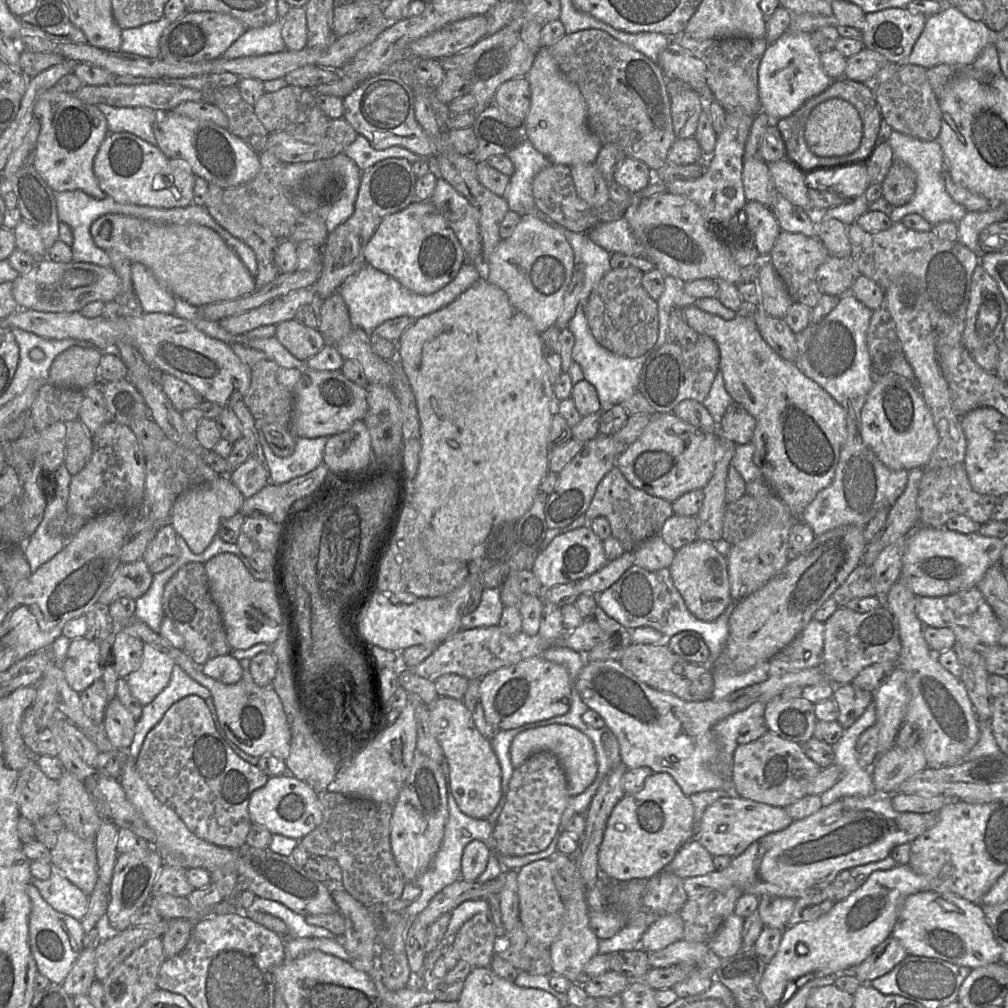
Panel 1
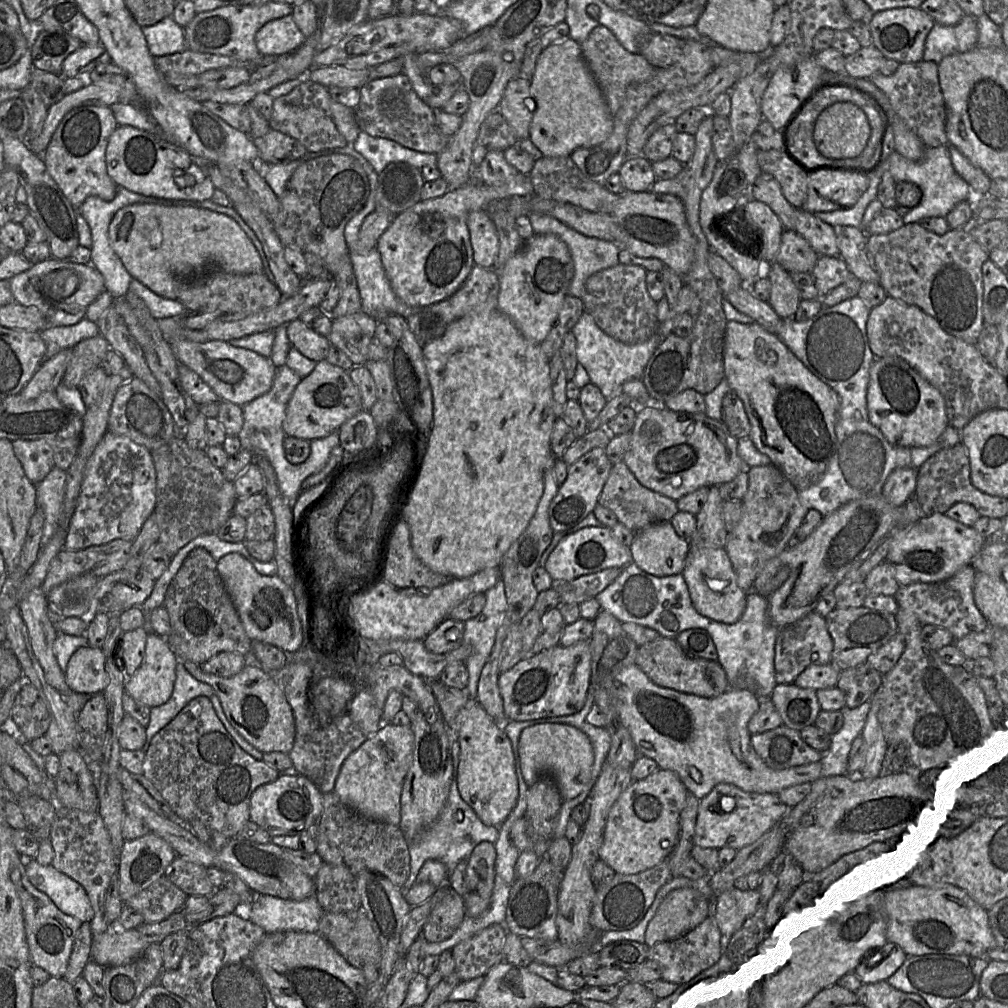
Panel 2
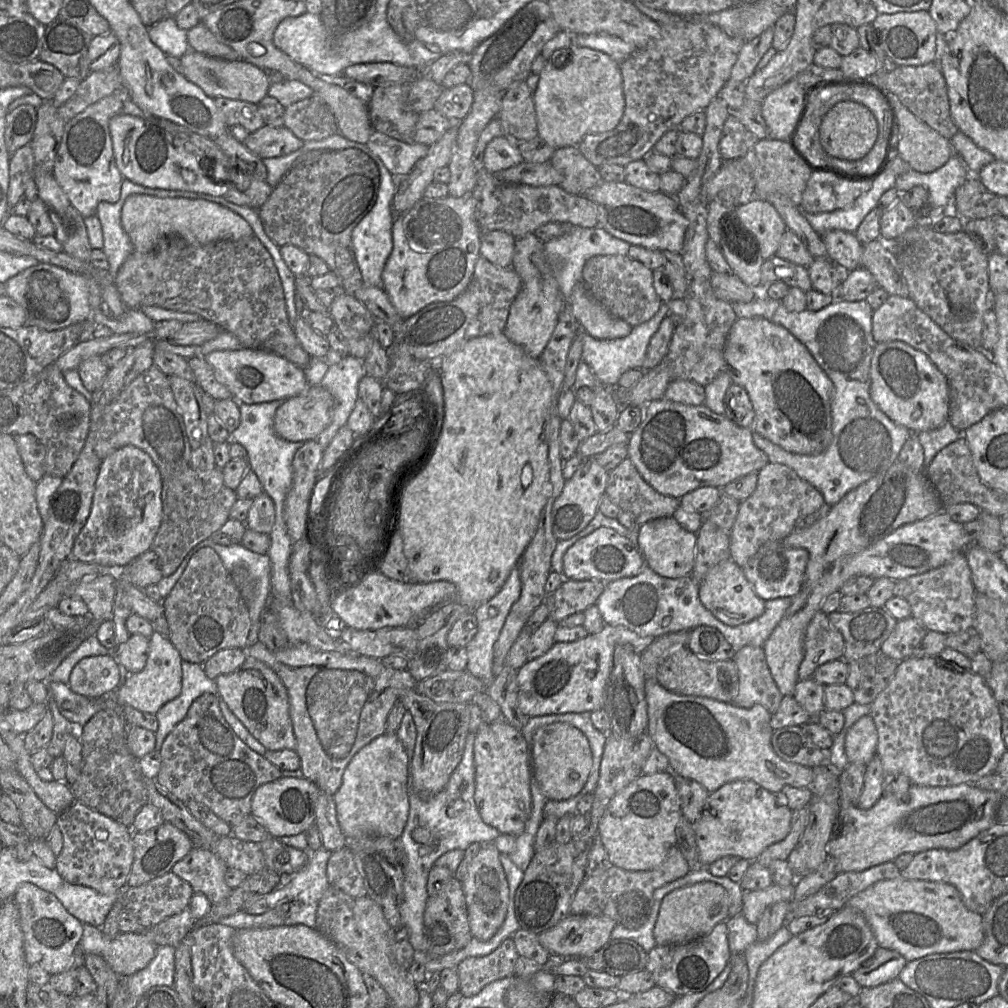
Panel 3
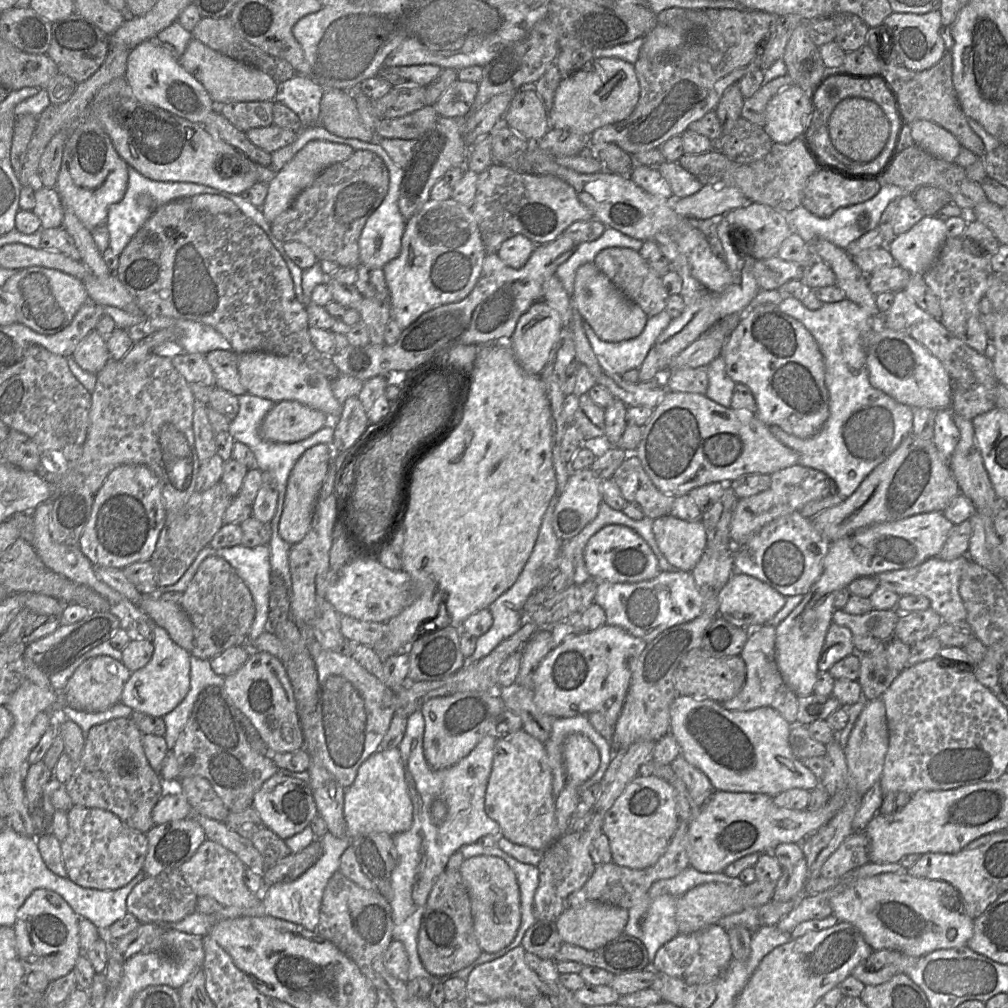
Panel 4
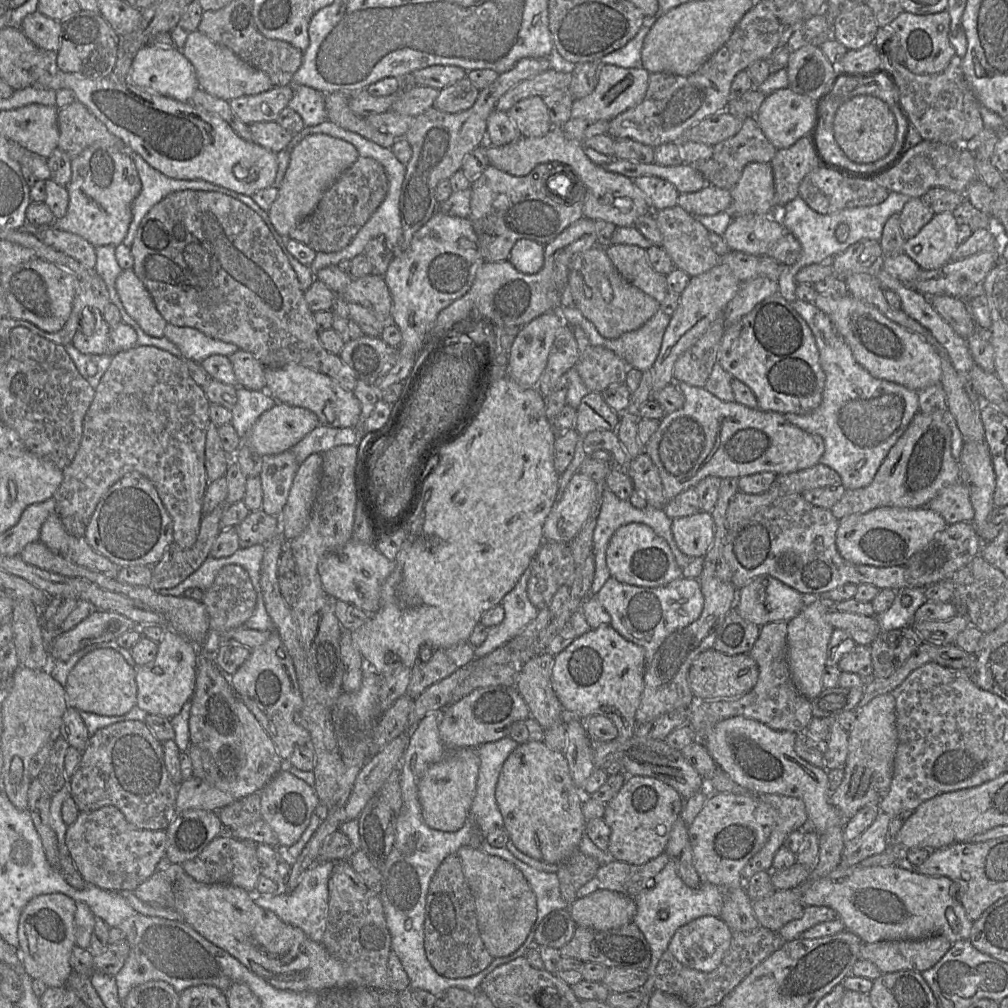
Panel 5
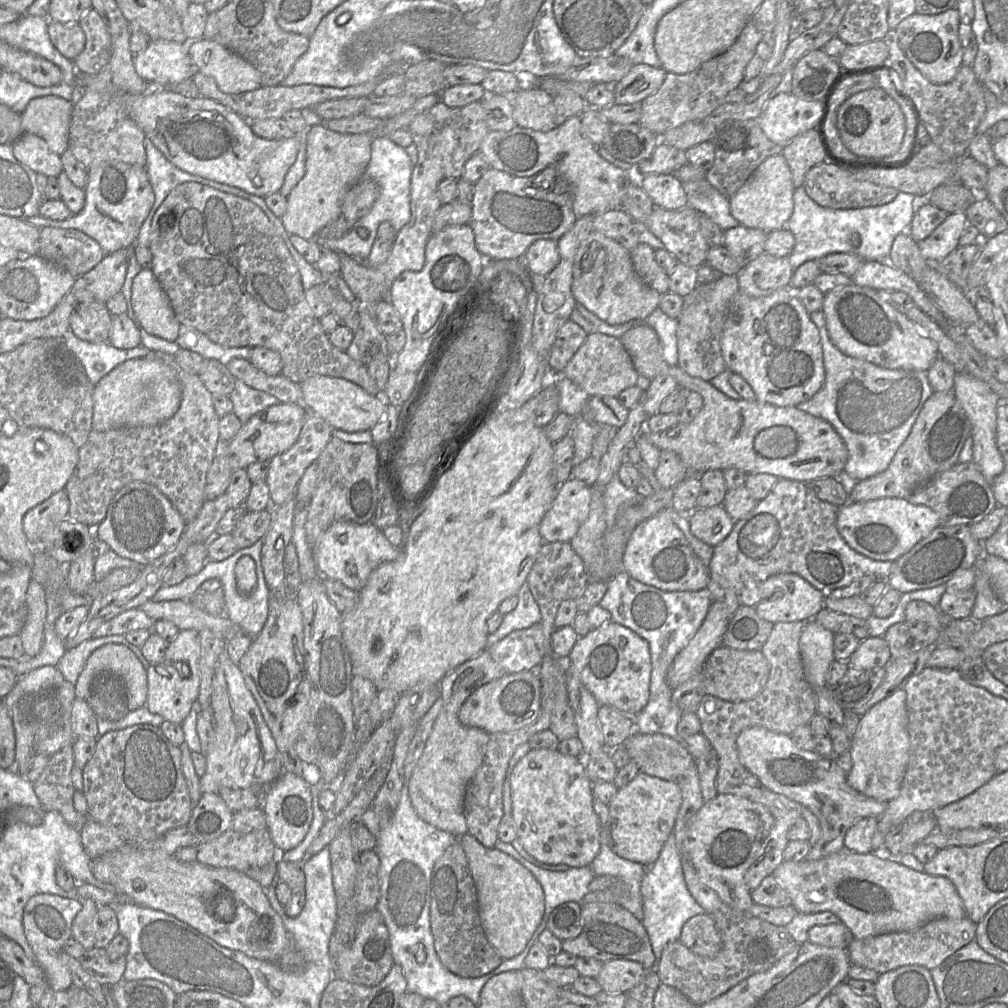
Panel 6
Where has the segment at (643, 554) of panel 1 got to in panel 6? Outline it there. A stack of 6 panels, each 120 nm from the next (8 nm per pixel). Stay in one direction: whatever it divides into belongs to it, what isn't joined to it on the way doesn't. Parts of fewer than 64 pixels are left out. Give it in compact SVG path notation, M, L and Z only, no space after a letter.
M722 505L698 507L689 514L688 520L693 536L713 547L729 535L735 523Z

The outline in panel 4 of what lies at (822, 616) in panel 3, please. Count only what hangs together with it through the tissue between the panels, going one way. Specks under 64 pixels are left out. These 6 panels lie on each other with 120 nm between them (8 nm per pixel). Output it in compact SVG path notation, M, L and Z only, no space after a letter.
M831 623L818 661L818 670L827 671L836 662L855 651L849 628Z

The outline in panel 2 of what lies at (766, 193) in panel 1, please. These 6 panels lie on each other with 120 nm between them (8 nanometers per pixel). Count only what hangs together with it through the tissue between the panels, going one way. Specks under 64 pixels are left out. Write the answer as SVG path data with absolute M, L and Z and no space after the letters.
M762 172L750 189L750 197L768 205L786 230L794 230L796 208L785 199L773 176Z

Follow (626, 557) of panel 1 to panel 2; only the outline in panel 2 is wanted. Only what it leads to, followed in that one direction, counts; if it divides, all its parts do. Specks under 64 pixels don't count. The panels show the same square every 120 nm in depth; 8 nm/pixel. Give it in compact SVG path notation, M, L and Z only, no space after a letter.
M609 568L569 582L555 583L562 604L577 604L596 598L619 577L623 568Z

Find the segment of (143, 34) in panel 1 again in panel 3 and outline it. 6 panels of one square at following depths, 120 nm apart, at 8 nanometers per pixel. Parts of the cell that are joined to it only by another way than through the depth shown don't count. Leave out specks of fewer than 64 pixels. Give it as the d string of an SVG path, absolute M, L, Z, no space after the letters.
M166 16L148 28L150 40L160 48L166 56L181 58L190 49L188 31L179 28L174 17Z

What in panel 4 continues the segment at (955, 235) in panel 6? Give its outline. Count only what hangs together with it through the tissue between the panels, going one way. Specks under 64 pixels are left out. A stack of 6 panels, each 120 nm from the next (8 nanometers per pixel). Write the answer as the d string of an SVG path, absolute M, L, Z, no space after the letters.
M925 215L918 223L885 246L897 265L911 275L923 275L936 261L947 239L945 219Z

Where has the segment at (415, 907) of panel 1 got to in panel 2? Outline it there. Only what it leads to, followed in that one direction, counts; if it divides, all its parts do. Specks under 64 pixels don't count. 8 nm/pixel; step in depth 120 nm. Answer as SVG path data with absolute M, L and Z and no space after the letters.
M458 770L450 785L450 791L446 803L432 824L422 832L412 845L408 845L410 852L410 875L407 878L403 891L409 890L416 882L418 874L428 860L438 860L444 863L451 873L460 861L469 858L472 850L482 841L495 843L498 839L499 830L496 826L485 825L474 810L461 798L458 783Z

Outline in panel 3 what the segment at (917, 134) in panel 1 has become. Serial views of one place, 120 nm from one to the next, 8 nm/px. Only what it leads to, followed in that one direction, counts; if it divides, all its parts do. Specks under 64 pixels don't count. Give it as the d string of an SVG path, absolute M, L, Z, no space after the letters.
M937 60L920 66L898 66L893 71L879 70L867 79L895 94L911 113L944 138L951 140L958 131L950 113L947 84Z

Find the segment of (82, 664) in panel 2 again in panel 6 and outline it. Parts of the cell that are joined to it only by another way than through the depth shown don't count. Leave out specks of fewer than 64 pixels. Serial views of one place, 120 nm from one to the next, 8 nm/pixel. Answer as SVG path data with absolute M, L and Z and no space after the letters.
M117 643L105 644L89 656L75 682L76 698L87 699L92 682L105 672L114 674L123 681L130 712L145 705L147 670L130 648Z

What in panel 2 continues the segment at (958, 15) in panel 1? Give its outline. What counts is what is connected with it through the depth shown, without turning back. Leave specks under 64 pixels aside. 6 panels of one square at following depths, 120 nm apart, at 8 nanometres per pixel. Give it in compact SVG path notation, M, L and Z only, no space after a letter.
M965 15L953 26L935 23L925 40L922 60L938 64L948 55L964 53L974 48L978 41L976 19L971 15Z

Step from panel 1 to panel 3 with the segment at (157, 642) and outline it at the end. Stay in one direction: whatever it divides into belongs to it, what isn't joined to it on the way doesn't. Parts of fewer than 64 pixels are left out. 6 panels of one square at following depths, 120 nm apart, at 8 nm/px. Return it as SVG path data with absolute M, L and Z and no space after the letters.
M247 657L239 669L220 674L214 680L219 697L267 750L295 750L296 739L289 713L287 690L268 665L254 657Z

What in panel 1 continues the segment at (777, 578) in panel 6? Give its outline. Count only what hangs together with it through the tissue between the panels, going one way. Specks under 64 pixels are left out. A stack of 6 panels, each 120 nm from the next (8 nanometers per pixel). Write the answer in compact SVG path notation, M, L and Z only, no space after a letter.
M697 539L676 551L668 569L686 607L699 620L714 621L733 602L724 543L716 544Z

